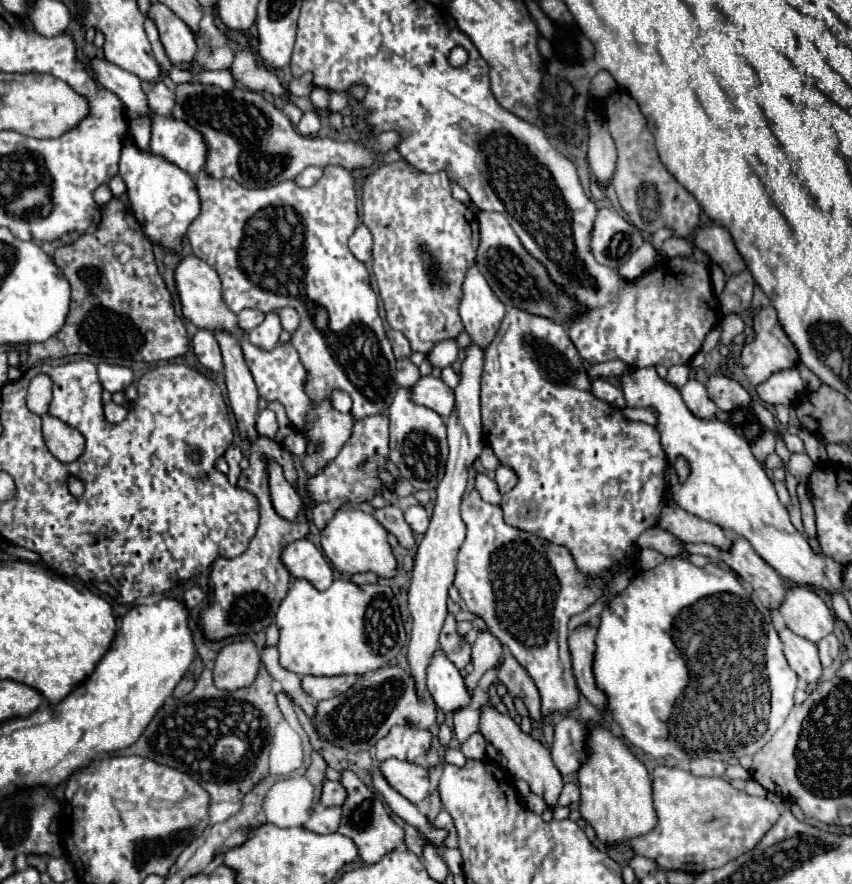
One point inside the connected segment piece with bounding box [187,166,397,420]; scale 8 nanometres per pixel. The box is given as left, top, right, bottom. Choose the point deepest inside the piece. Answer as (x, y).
(281, 246)

